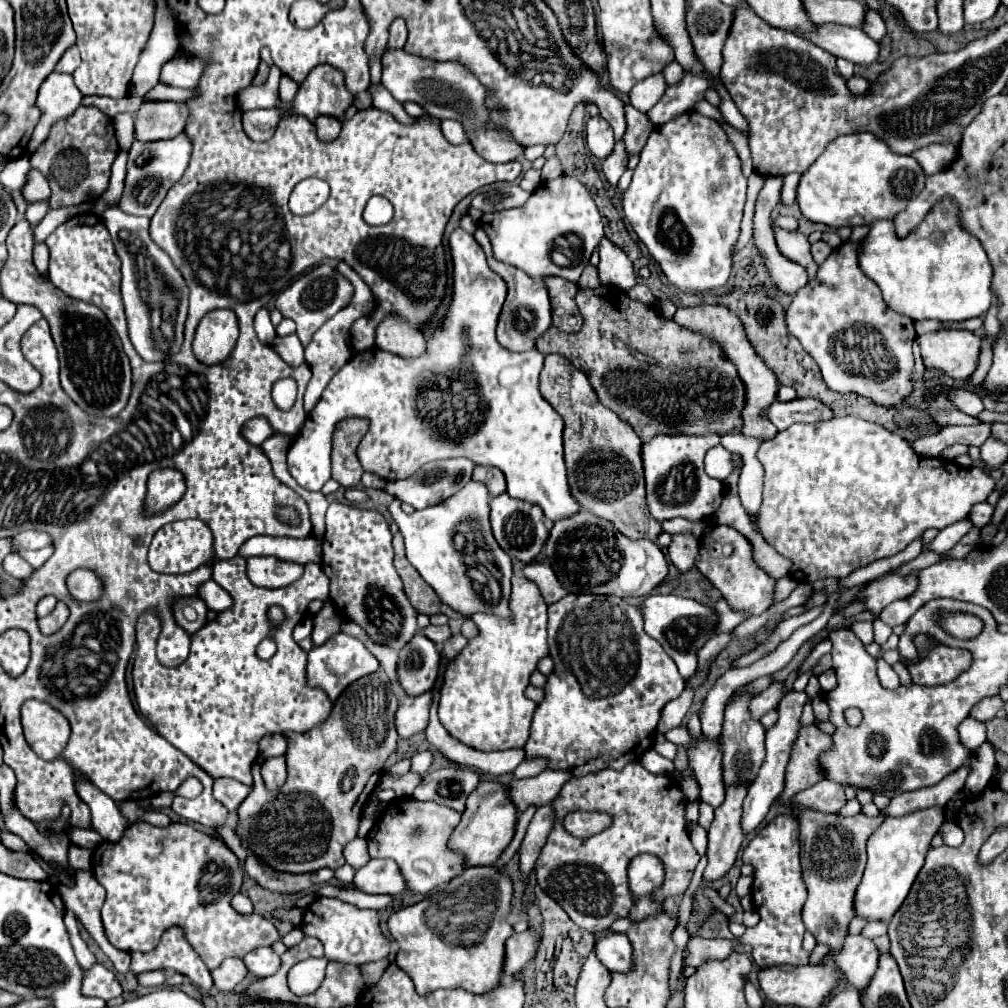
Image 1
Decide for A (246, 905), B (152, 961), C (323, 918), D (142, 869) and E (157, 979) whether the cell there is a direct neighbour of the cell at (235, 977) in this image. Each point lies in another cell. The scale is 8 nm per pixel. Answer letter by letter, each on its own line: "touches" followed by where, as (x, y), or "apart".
A: apart
B: touches (212, 979)
C: apart
D: touches (225, 959)
E: apart

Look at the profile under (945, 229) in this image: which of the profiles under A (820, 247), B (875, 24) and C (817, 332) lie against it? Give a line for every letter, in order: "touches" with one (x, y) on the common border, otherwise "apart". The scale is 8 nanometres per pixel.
A: apart
B: apart
C: touches (879, 288)

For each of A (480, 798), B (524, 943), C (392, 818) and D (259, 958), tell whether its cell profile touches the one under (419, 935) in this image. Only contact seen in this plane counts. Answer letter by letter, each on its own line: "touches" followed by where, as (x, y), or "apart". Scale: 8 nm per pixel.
A: touches (480, 864)
B: touches (503, 956)
C: touches (447, 883)
D: apart

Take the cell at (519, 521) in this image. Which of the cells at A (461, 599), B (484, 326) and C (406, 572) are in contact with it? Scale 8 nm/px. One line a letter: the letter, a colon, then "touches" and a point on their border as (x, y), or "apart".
A: touches (493, 535)
B: touches (527, 501)
C: apart

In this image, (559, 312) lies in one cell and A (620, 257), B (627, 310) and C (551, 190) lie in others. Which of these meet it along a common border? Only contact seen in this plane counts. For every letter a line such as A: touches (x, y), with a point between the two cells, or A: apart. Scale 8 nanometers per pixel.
A: apart
B: touches (580, 315)
C: touches (561, 277)

